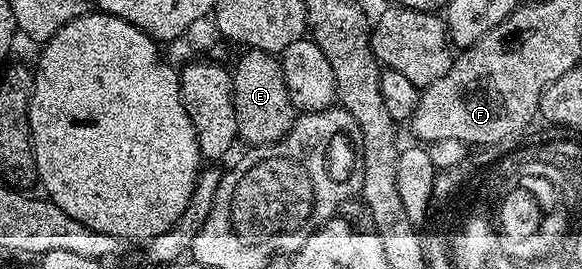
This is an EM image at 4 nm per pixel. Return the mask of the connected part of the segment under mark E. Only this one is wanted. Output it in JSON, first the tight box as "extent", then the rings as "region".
{"extent":[231,49,298,147],"region":[[[248,49],[241,53],[244,54],[237,59],[236,69],[231,70],[238,137],[241,142],[244,140],[245,146],[248,147],[271,145],[292,130],[298,111],[290,103],[279,56],[261,49]]]}

